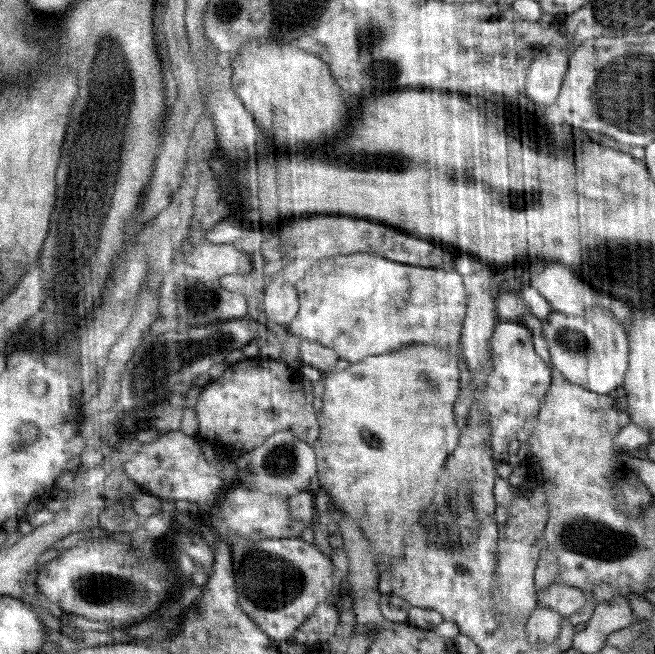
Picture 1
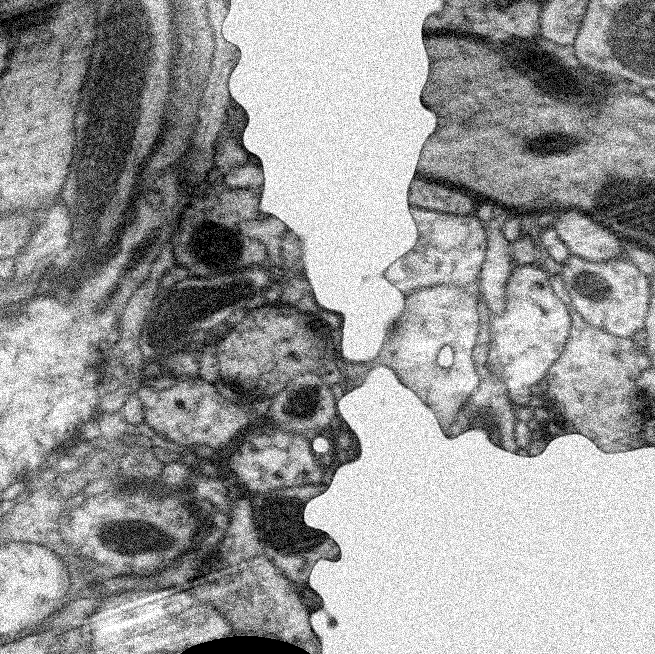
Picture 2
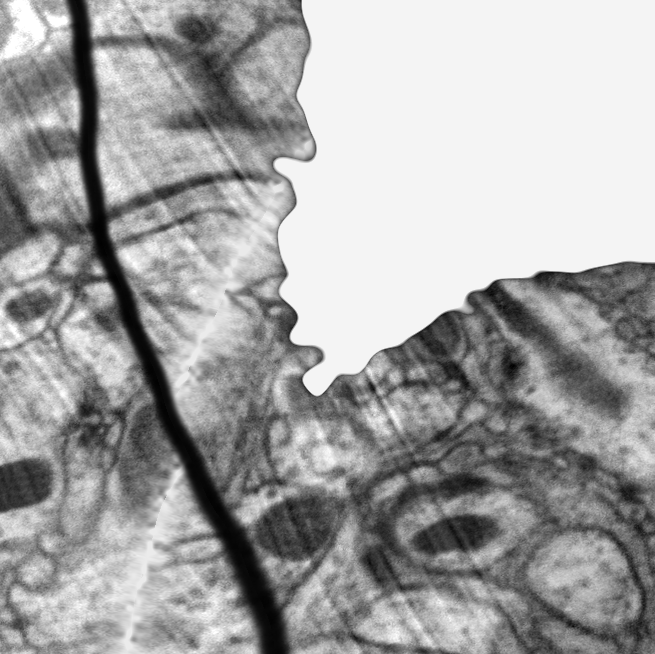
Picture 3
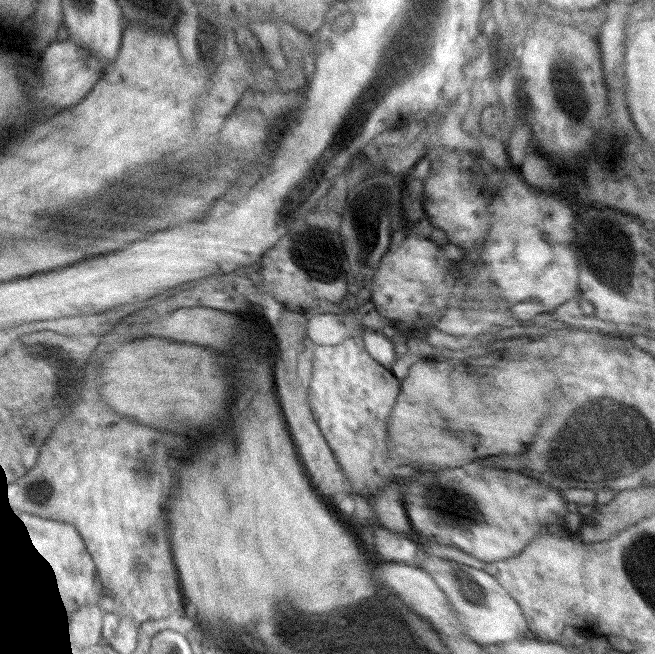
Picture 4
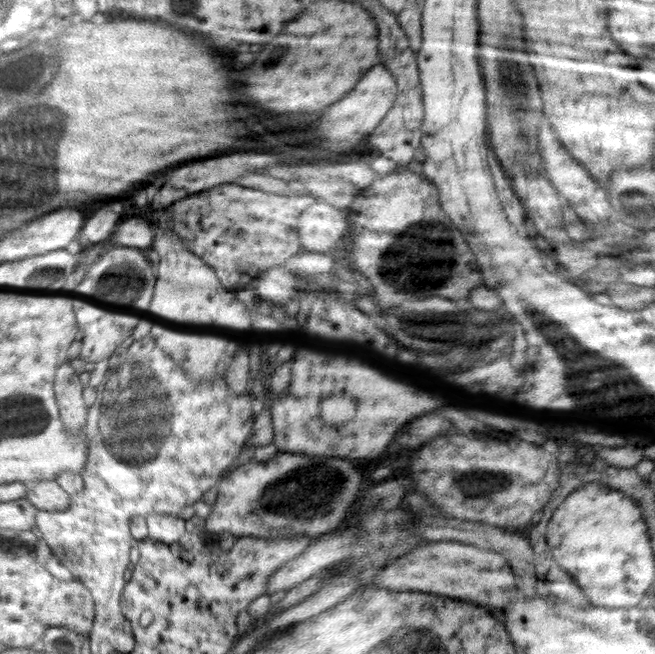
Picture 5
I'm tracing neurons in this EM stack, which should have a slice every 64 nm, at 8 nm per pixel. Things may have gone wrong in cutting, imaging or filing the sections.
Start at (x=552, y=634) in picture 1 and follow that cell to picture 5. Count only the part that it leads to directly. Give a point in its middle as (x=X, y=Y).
(x=46, y=497)

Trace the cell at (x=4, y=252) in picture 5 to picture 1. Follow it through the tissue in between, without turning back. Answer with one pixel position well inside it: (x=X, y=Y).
(x=568, y=295)

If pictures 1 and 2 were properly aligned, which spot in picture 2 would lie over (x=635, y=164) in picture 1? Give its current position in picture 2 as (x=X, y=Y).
(x=653, y=106)

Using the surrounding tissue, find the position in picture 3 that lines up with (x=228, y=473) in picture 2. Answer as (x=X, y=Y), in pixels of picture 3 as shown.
(x=368, y=474)

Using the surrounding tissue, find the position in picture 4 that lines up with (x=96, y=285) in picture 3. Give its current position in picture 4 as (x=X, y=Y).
(x=418, y=525)

